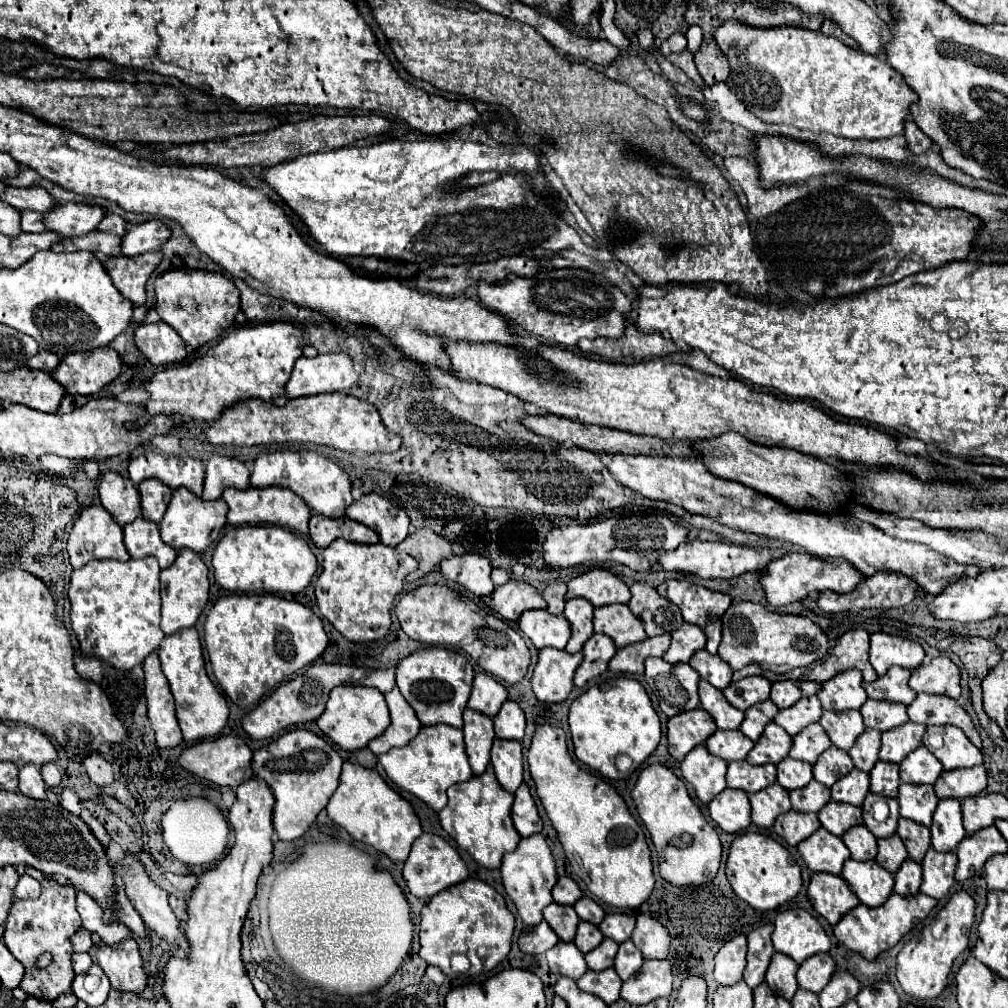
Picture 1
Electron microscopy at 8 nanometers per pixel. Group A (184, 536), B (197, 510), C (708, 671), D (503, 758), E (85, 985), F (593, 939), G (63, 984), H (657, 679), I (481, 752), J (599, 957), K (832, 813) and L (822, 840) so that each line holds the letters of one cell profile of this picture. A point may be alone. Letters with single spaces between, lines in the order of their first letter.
A B
C
D
E
F
G
H
I
J
K
L

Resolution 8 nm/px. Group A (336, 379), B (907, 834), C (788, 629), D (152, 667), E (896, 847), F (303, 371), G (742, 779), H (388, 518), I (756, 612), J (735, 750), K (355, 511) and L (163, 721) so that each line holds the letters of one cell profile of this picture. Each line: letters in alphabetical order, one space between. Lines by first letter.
A F
B
C I
D L
E
G
H K
J

